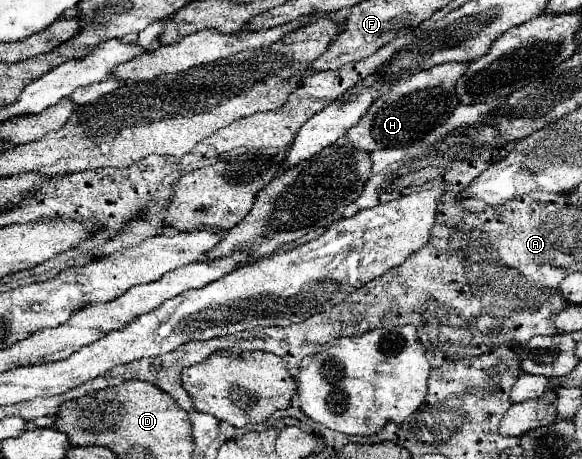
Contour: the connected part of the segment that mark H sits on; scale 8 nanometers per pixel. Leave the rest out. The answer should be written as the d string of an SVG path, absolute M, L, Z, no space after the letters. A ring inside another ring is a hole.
M442 64L440 68L430 68L428 72L416 72L408 76L408 80L400 80L400 84L392 84L374 104L368 108L368 112L362 116L360 124L352 126L344 140L350 142L356 150L374 152L382 148L408 148L416 142L420 142L426 134L436 130L440 124L446 122L446 118L452 114L452 100L454 106L458 104L454 84L464 74L464 68L468 64ZM416 90L416 98L412 100L398 100L402 96L410 96L410 92Z

